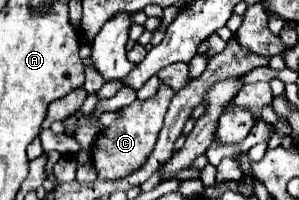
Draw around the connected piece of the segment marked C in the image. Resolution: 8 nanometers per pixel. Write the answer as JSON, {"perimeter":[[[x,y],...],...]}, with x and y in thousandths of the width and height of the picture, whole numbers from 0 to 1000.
{"perimeter":[[[535,440],[522,480],[482,500],[482,510],[448,500],[435,530],[401,550],[401,590],[368,640],[355,640],[328,670],[328,700],[308,750],[308,790],[314,790],[308,810],[328,850],[334,900],[401,900],[482,830],[488,790],[502,780],[508,740],[522,730],[528,660],[542,640],[542,600],[555,580],[575,480],[582,480],[575,440]]]}

